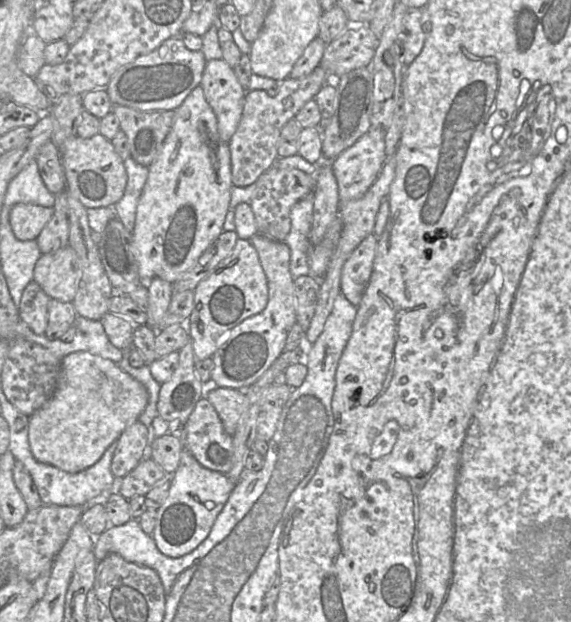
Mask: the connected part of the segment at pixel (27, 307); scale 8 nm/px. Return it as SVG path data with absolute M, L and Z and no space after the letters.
M34 281L29 283L18 305L20 319L38 335L43 335L48 324L48 303L51 298Z

